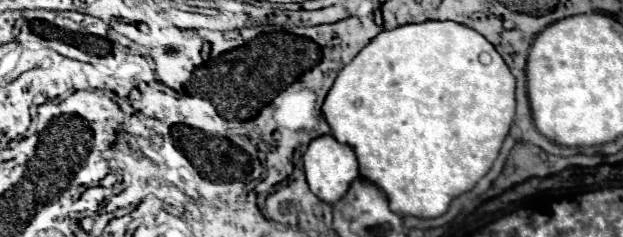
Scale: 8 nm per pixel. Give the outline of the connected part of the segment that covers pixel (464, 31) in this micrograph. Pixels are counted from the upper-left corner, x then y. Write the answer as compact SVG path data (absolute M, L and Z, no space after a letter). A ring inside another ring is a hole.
M424 21L424 23L412 23L412 25L402 25L396 27L392 31L382 31L378 33L336 77L332 89L328 91L324 105L322 105L322 113L326 123L332 129L332 135L338 143L346 143L354 149L358 165L360 165L360 177L372 181L374 185L378 185L390 203L390 209L396 215L414 215L414 217L422 217L422 219L436 219L440 215L444 215L448 211L448 205L452 199L456 199L458 195L470 191L492 167L492 163L498 157L498 151L502 147L504 137L510 131L512 119L514 119L514 109L516 109L516 101L514 101L514 75L510 73L508 65L504 63L504 59L500 57L500 53L494 49L494 45L482 37L478 31L454 23L454 21Z

